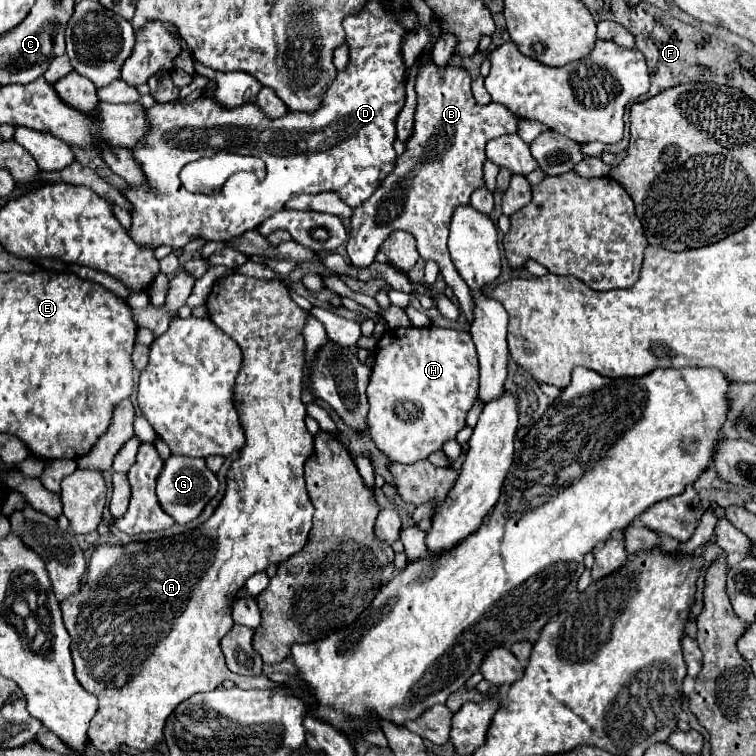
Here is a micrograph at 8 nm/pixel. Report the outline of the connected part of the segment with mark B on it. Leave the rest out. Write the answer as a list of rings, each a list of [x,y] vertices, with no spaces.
[[[423,50],[417,58],[419,70],[415,78],[417,108],[413,134],[405,142],[405,152],[397,156],[393,172],[383,180],[381,188],[373,192],[361,208],[353,208],[351,234],[347,242],[347,254],[353,266],[367,266],[373,262],[381,242],[395,230],[405,230],[415,236],[417,250],[423,260],[435,260],[449,288],[459,298],[461,312],[473,320],[473,300],[465,280],[461,280],[449,250],[447,232],[453,210],[469,204],[473,190],[485,186],[483,164],[487,162],[485,144],[491,138],[517,134],[519,118],[503,104],[481,106],[471,94],[471,76],[457,66],[439,68],[431,60],[431,52]]]

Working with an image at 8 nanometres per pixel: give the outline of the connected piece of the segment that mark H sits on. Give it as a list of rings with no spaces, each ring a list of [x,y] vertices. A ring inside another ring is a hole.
[[[407,326],[387,330],[377,342],[375,362],[367,386],[369,396],[369,436],[375,446],[391,460],[401,464],[413,464],[439,450],[447,440],[465,426],[467,412],[477,400],[479,386],[479,362],[471,336],[467,332],[437,328],[437,326]]]

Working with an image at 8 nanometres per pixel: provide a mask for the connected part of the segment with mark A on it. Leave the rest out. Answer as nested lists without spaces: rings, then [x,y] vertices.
[[[241,274],[217,278],[205,306],[209,310],[209,318],[227,336],[231,336],[243,352],[243,366],[237,376],[235,396],[247,442],[241,456],[231,464],[227,492],[213,516],[191,534],[175,534],[149,542],[133,540],[123,546],[95,546],[79,592],[61,602],[63,622],[73,638],[71,652],[75,676],[85,690],[99,698],[99,710],[87,732],[89,742],[107,754],[113,754],[123,746],[135,750],[153,748],[163,740],[167,716],[183,700],[197,692],[215,690],[227,678],[247,690],[273,690],[283,686],[267,680],[265,676],[233,674],[225,664],[219,642],[235,624],[231,604],[245,582],[269,564],[281,564],[297,554],[309,538],[313,504],[307,496],[303,466],[307,458],[315,454],[315,448],[313,436],[305,428],[307,412],[301,402],[301,380],[305,370],[303,326],[309,314],[293,302],[285,282],[257,280]]]

